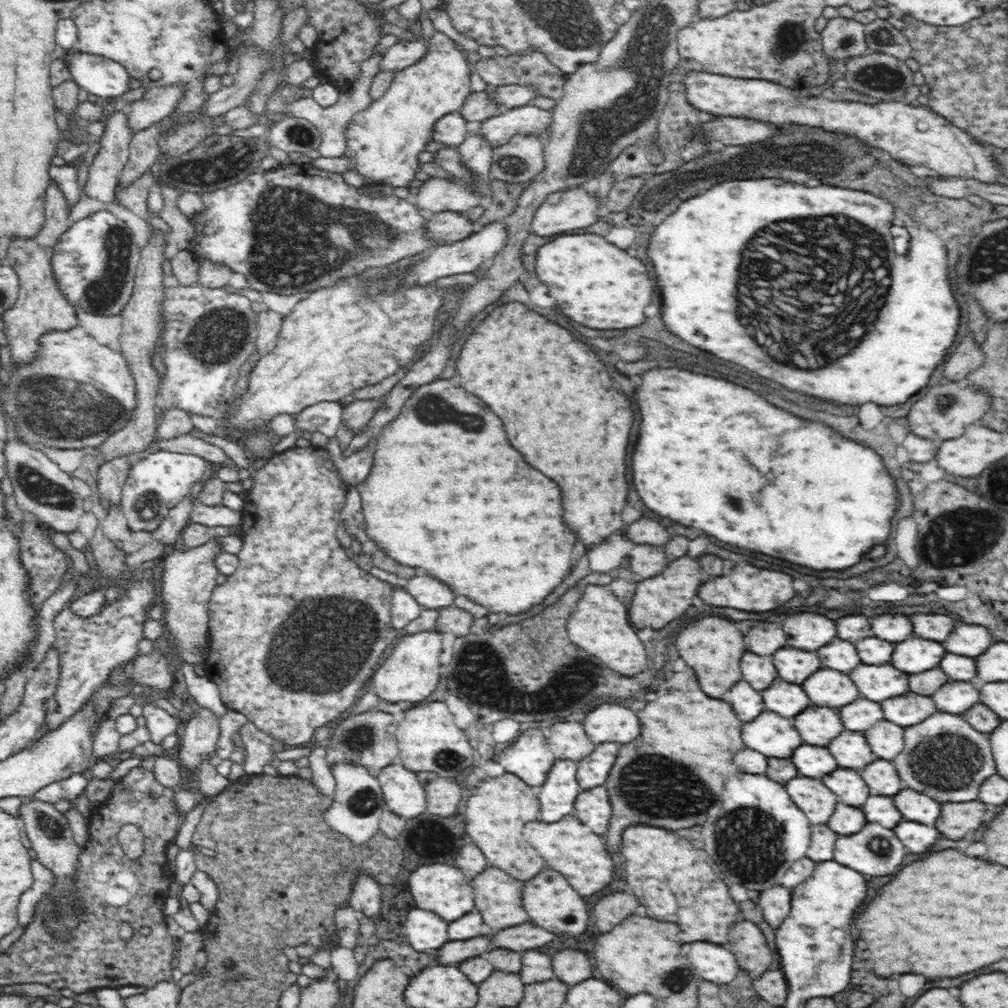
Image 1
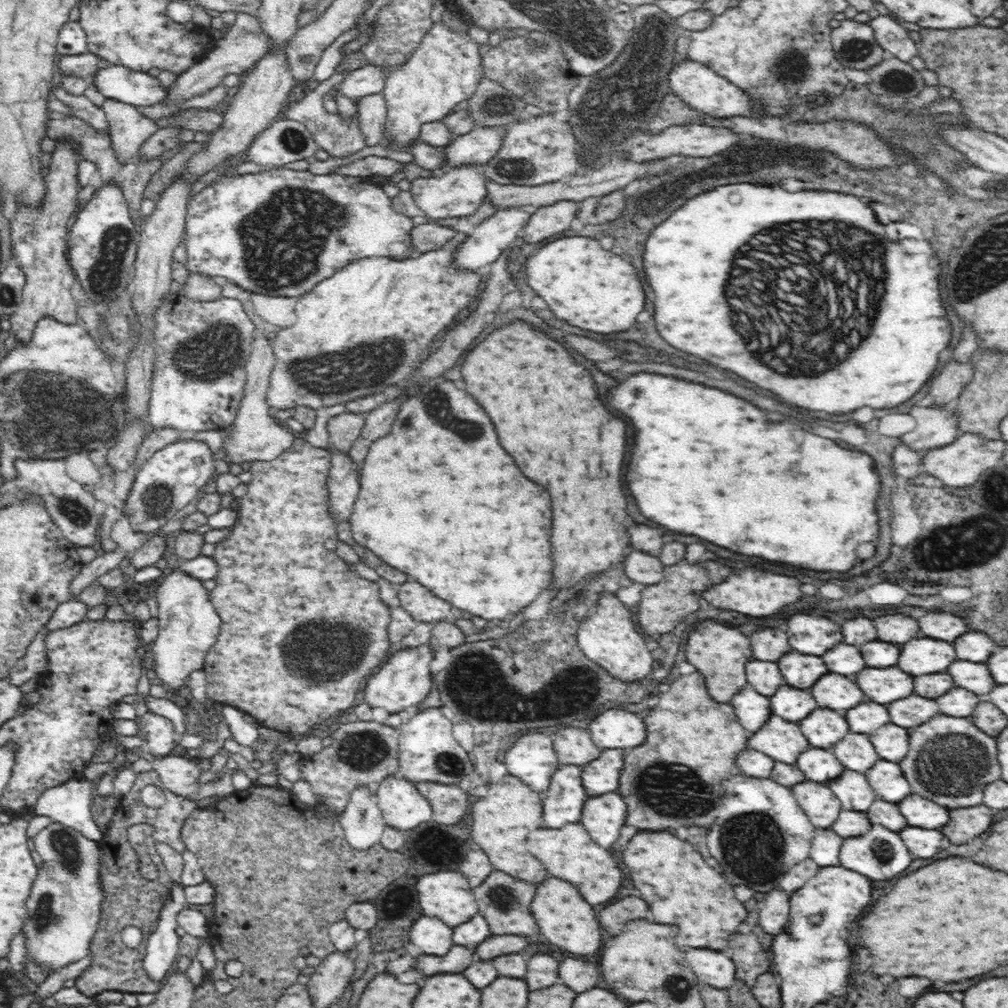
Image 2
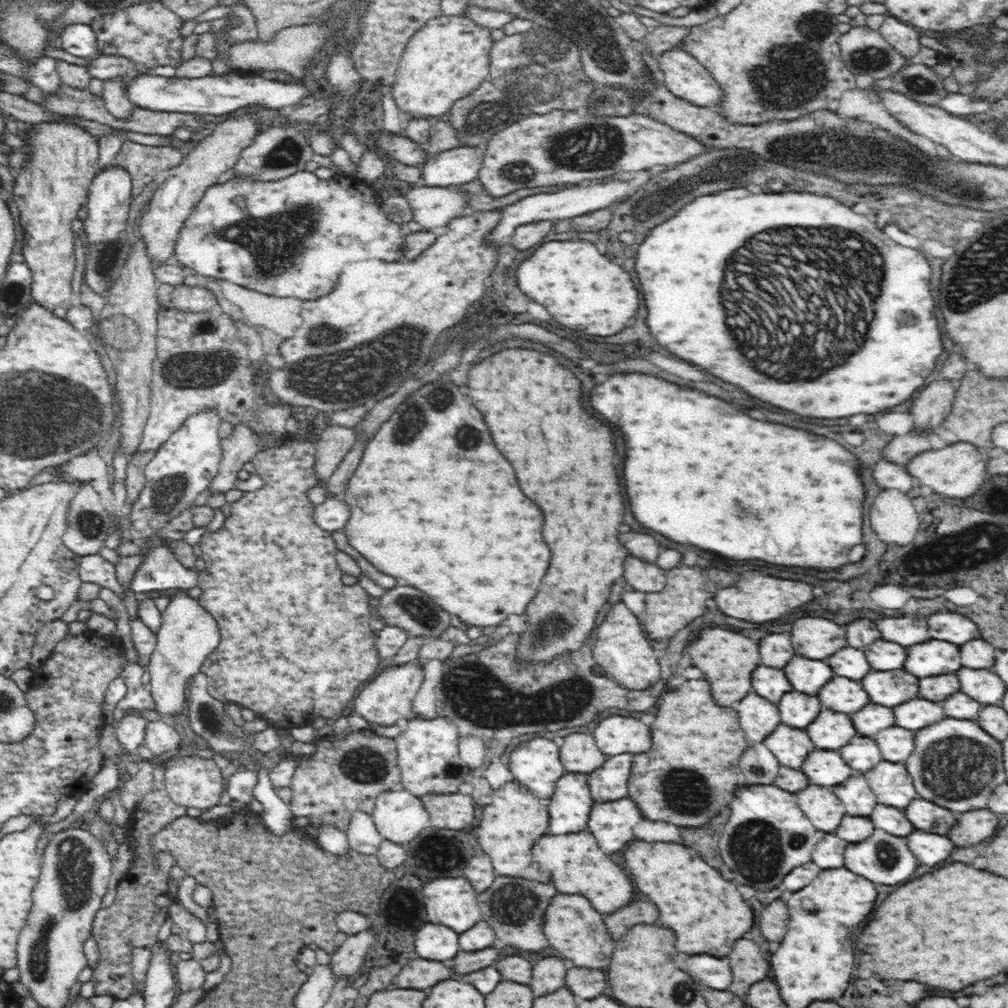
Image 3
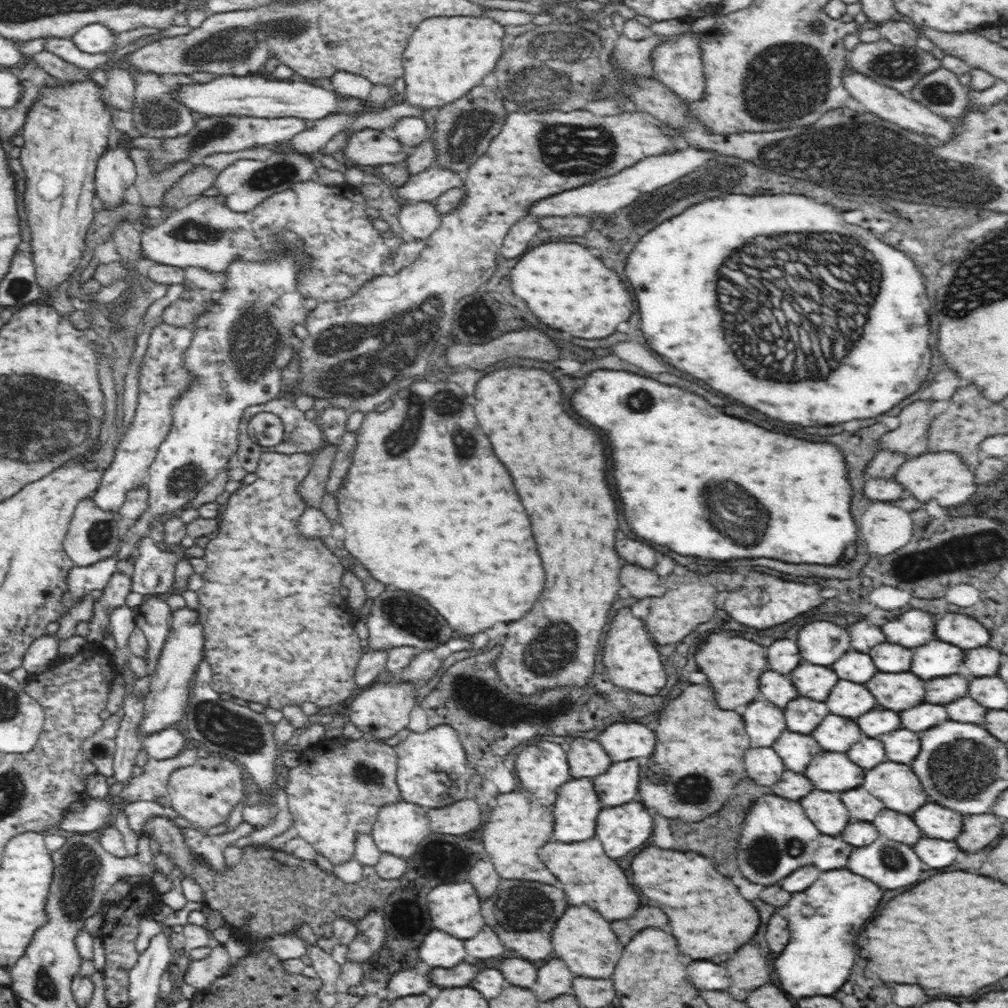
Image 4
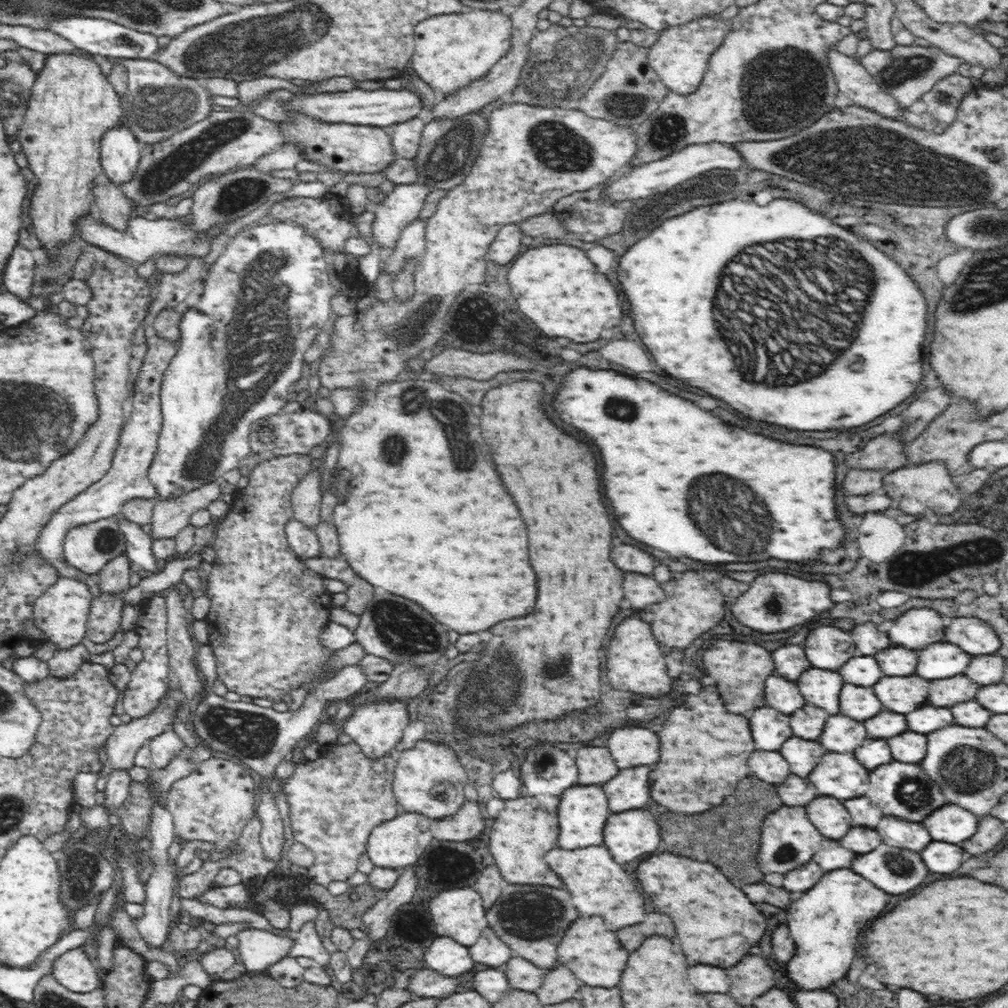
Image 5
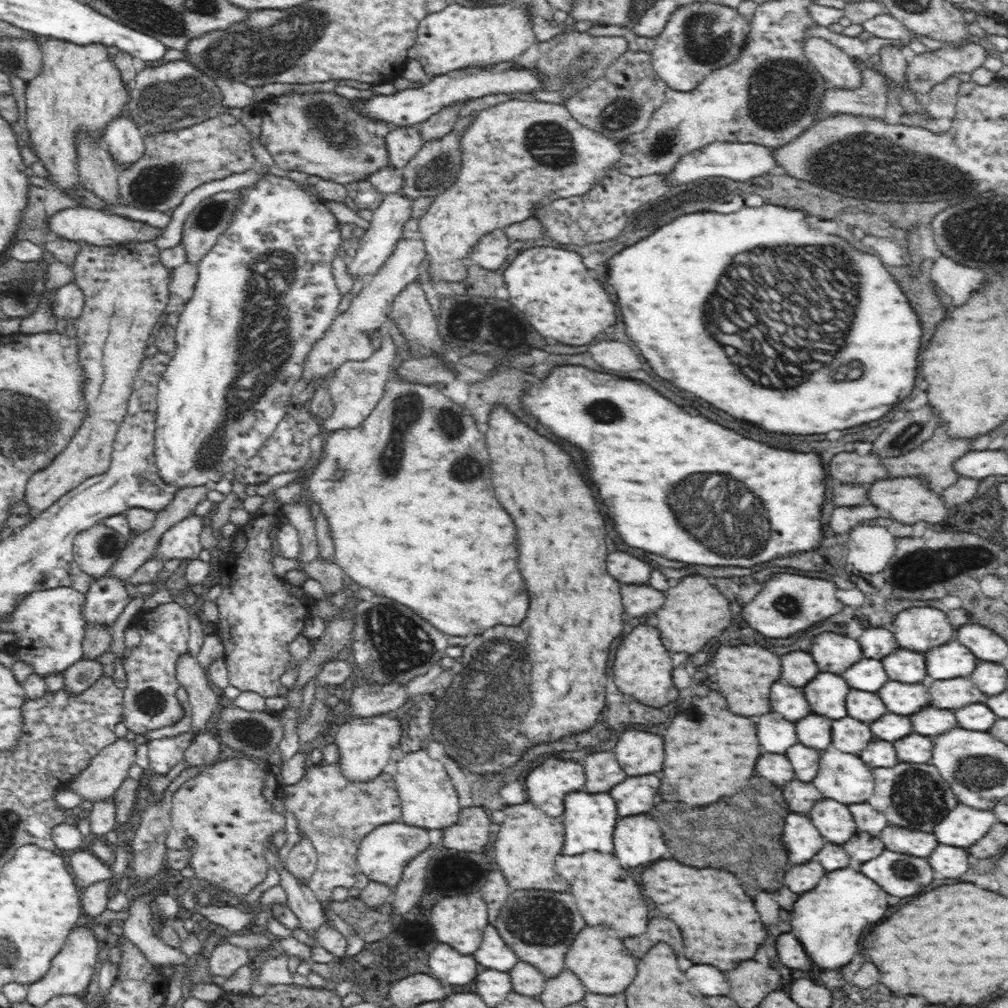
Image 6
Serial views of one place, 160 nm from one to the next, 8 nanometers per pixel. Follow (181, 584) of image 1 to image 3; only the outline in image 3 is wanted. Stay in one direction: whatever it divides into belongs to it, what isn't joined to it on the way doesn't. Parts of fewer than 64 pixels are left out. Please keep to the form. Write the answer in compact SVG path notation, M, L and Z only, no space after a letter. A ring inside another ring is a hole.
M176 589L168 597L166 609L160 612L157 643L145 669L151 676L148 689L152 693L157 712L176 716L187 704L186 685L190 678L201 671L202 663L216 650L221 640L220 632L216 630L216 621L198 599L189 595L188 590Z

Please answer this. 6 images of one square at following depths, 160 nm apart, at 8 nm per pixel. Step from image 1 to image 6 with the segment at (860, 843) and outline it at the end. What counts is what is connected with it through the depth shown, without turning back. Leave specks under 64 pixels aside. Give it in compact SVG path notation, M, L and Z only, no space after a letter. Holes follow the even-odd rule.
M886 848L880 856L862 864L860 872L868 874L868 878L872 878L878 886L882 886L888 894L898 898L918 894L934 880L934 872L926 858L894 854Z

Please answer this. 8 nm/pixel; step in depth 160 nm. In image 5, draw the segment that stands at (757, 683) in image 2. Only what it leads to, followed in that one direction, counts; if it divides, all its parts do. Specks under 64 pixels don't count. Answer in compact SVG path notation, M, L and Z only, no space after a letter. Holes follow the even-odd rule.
M772 676L766 682L766 704L782 714L792 714L806 703L795 681Z

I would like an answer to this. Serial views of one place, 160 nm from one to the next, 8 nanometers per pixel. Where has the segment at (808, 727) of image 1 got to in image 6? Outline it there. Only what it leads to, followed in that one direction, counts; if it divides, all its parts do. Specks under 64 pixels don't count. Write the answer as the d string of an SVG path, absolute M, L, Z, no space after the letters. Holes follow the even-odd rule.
M844 716L832 722L830 746L844 750L848 754L859 754L872 740L869 724L854 720L851 716Z

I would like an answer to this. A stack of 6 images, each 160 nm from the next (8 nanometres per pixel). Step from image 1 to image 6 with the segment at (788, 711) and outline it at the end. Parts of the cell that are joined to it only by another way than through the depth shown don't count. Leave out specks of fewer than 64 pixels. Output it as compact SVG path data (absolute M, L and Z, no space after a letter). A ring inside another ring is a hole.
M810 713L794 722L798 742L808 748L823 752L831 744L831 718Z

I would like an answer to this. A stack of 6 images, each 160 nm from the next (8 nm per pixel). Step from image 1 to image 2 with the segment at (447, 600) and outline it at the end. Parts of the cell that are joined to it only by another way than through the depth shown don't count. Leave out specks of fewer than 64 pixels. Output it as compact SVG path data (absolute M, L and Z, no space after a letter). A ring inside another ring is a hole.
M406 581L396 586L400 605L417 622L453 620L452 605L438 598L419 582Z

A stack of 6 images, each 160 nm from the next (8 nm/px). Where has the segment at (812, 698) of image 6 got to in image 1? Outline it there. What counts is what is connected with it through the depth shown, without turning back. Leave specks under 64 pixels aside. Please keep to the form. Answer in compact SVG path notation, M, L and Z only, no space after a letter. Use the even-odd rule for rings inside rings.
M796 648L778 650L774 654L774 662L782 680L798 685L820 668L820 660L814 652L802 652Z

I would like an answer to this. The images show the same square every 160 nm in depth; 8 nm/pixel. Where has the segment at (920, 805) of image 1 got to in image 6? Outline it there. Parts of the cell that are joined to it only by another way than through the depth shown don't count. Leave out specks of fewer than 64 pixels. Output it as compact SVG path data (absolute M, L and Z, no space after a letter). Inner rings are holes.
M959 802L946 814L944 822L936 826L934 834L939 844L968 848L980 840L994 822L997 822L997 818L992 811L976 810Z

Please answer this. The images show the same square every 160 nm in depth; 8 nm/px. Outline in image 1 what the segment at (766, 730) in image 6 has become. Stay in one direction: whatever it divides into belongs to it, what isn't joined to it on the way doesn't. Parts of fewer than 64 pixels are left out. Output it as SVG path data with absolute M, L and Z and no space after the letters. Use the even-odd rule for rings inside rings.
M744 680L736 682L736 686L732 686L732 690L728 690L728 694L724 694L724 700L728 704L732 704L732 710L736 712L736 716L742 722L751 722L758 717L760 712L766 710L763 695L760 694L760 691L752 690L748 686L748 682L744 682Z

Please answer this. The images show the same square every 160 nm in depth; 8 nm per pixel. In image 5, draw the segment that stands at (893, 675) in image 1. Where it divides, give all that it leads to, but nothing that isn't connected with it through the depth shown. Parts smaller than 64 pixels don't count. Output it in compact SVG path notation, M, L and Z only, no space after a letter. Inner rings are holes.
M920 676L912 678L880 678L872 686L884 708L898 714L908 714L920 708L928 698L928 682Z

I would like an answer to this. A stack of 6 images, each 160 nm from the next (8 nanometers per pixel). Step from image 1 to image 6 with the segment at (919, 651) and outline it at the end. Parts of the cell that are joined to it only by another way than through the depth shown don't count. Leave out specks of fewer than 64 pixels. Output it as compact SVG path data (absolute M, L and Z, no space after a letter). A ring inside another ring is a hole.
M950 641L936 650L928 650L928 676L934 680L968 676L975 670L978 660L963 643Z

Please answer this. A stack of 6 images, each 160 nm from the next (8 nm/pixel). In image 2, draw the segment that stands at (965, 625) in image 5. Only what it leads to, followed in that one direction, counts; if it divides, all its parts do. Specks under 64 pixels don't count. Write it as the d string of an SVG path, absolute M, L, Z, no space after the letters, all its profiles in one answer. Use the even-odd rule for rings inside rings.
M944 612L926 614L926 616L918 618L918 622L920 622L920 630L924 636L944 640L944 642L952 642L954 638L958 638L964 632L962 618L956 618L952 614L944 614Z

